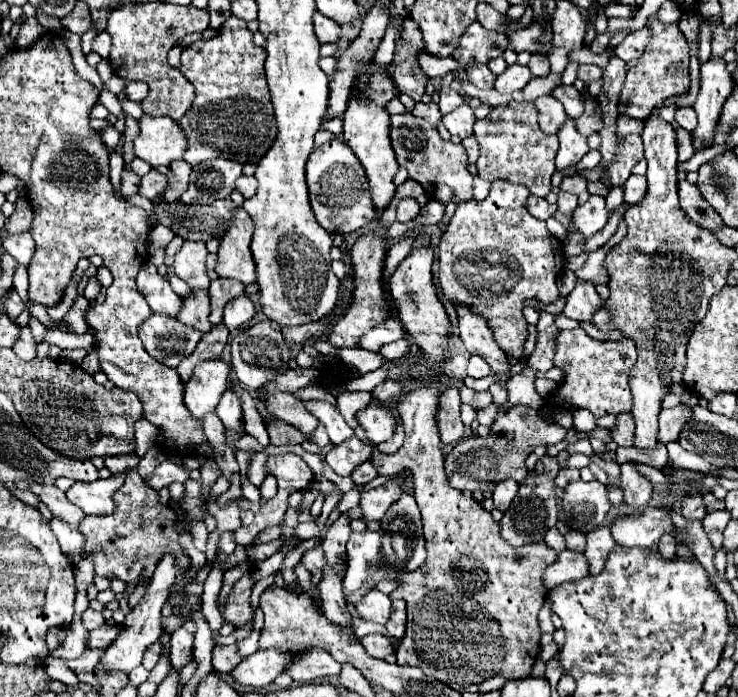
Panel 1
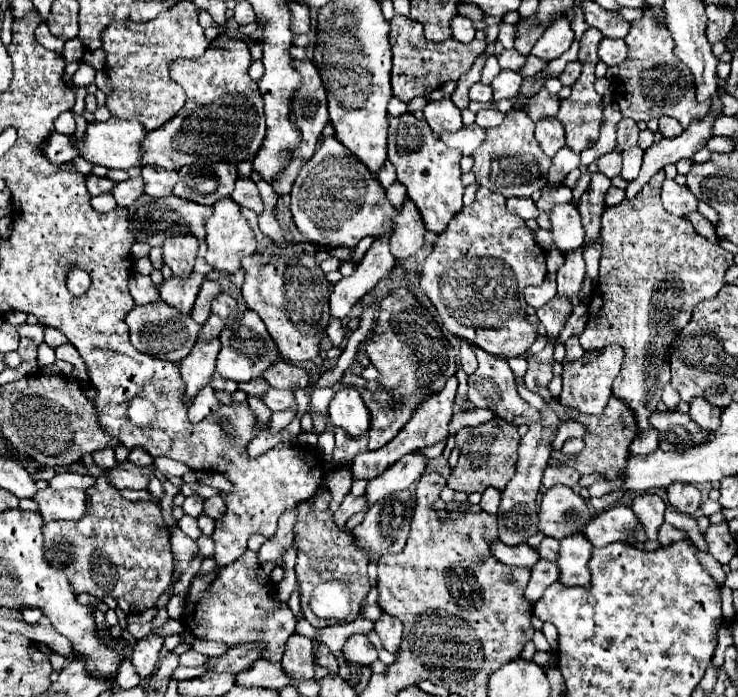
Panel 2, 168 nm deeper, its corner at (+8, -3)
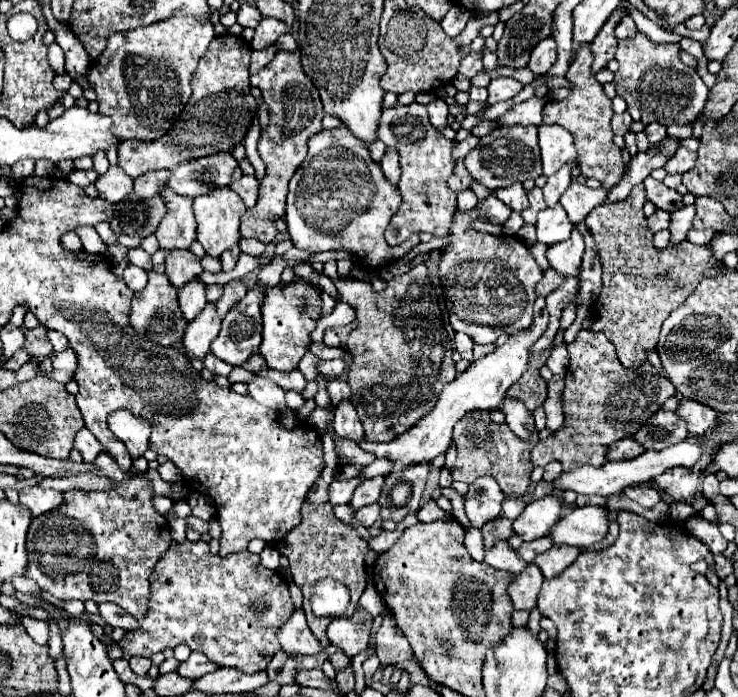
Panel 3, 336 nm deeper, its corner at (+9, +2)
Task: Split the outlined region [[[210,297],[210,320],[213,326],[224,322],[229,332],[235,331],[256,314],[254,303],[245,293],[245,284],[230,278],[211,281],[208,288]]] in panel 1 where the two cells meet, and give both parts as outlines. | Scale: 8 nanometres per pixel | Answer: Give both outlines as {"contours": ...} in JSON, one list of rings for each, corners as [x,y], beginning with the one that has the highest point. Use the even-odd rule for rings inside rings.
{"contours":[[[[218,278],[211,281],[208,288],[210,297],[210,320],[213,326],[223,322],[223,310],[230,300],[238,298],[238,295],[244,295],[245,284],[240,281],[235,281],[230,278]]],[[[244,293],[244,295],[238,295],[238,298],[234,298],[226,304],[223,310],[223,322],[231,332],[247,324],[255,314],[254,303],[252,303],[247,293]]]]}

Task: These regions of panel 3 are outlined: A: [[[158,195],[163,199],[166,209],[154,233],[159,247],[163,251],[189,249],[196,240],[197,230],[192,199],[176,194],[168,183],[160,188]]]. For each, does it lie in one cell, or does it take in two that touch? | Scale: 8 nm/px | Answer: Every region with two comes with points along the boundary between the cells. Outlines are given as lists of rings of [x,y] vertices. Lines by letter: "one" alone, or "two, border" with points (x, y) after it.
A: one

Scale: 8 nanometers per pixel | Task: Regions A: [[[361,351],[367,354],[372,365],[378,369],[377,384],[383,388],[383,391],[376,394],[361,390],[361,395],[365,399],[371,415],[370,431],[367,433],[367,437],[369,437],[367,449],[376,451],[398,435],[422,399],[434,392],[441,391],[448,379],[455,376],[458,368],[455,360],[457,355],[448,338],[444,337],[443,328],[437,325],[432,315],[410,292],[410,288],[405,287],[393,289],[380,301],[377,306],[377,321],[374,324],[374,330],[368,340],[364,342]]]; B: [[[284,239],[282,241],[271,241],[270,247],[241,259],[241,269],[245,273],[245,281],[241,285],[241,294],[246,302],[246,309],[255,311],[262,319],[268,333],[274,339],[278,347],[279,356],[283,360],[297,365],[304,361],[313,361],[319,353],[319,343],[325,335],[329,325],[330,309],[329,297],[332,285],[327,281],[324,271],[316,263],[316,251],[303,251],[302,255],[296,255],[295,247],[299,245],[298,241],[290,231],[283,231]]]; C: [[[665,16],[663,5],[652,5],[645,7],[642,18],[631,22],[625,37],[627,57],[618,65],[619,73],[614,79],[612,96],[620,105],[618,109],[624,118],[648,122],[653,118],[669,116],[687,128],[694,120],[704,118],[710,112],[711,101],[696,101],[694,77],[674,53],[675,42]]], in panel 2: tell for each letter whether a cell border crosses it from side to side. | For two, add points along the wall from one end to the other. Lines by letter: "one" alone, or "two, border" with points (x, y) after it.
A: one
B: one
C: one

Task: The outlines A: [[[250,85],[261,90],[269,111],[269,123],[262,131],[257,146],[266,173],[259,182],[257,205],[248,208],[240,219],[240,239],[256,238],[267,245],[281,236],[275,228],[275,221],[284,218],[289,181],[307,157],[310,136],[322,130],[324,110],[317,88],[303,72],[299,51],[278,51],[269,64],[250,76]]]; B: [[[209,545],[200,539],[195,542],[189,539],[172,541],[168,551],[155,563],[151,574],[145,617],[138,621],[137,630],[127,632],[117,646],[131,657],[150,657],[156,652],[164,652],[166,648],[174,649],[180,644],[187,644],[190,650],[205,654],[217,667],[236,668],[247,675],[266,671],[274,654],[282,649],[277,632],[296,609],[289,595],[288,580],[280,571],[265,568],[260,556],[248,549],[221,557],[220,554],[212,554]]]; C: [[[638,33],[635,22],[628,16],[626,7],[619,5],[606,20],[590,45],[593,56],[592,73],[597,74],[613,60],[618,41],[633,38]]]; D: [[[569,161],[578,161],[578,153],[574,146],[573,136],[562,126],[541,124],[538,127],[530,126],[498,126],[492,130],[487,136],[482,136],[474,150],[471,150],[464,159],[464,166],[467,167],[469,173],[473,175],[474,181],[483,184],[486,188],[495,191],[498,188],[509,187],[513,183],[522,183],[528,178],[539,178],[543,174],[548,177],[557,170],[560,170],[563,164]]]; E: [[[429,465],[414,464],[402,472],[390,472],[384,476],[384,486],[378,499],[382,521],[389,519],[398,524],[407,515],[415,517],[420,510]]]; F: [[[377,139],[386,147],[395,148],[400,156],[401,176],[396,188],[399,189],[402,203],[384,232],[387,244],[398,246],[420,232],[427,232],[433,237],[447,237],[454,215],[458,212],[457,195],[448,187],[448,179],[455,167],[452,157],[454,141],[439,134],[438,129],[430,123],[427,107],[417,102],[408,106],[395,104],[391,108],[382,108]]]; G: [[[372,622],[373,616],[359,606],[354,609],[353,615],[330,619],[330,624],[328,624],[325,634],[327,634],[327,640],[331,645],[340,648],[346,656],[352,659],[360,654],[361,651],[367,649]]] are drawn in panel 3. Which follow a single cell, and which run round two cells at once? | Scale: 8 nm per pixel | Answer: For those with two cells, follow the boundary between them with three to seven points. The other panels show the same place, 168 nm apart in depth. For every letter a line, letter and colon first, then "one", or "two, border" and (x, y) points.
A: one
B: one
C: two, border (627, 16), (625, 15), (614, 28), (614, 35), (618, 40)
D: two, border (538, 127), (537, 145), (539, 147), (543, 173)
E: one
F: one
G: one

